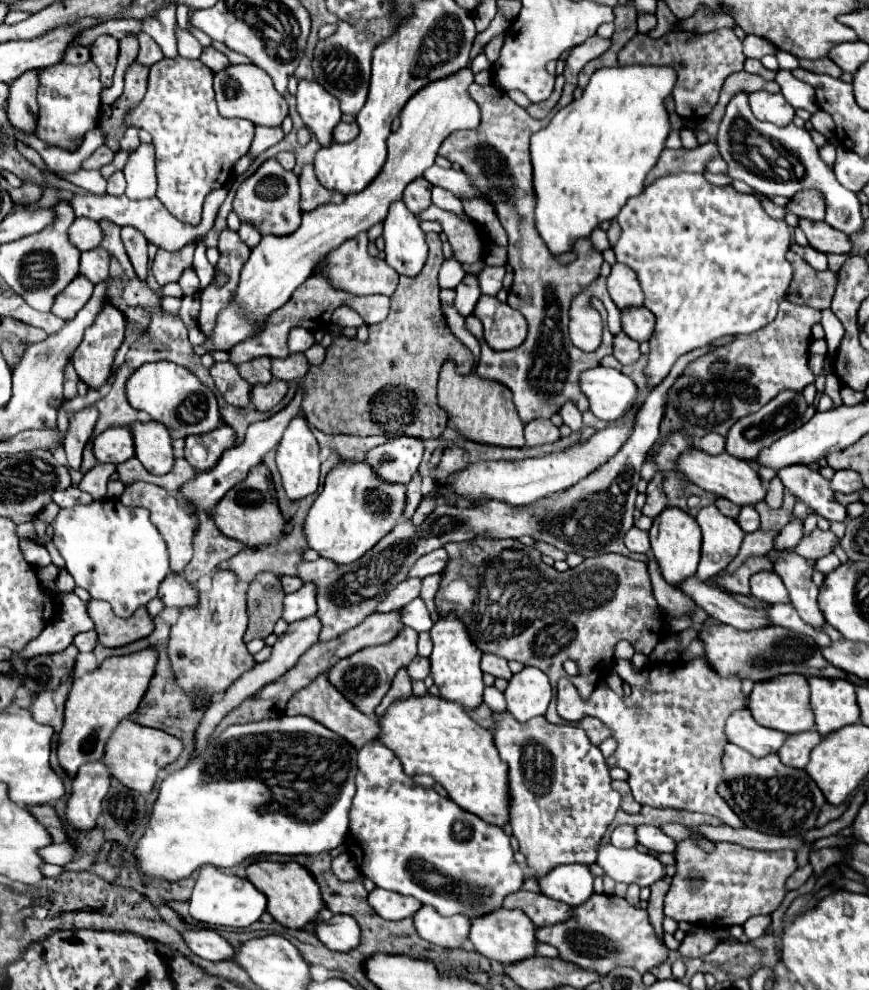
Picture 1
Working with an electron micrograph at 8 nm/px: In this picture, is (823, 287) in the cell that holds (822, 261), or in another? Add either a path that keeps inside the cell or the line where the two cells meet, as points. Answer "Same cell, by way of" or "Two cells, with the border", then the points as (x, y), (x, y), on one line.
Two cells, with the border (790, 250), (798, 254), (800, 258), (803, 258), (803, 261), (806, 261), (814, 270), (823, 272), (828, 269)

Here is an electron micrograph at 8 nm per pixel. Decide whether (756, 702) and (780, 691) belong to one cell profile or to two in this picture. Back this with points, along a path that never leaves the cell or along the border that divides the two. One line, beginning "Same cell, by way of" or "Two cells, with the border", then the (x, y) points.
Same cell, by way of (780, 701)

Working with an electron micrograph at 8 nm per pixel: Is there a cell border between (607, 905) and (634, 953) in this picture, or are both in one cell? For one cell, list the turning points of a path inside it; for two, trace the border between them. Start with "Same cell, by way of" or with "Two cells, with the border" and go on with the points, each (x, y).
Same cell, by way of (618, 932)

